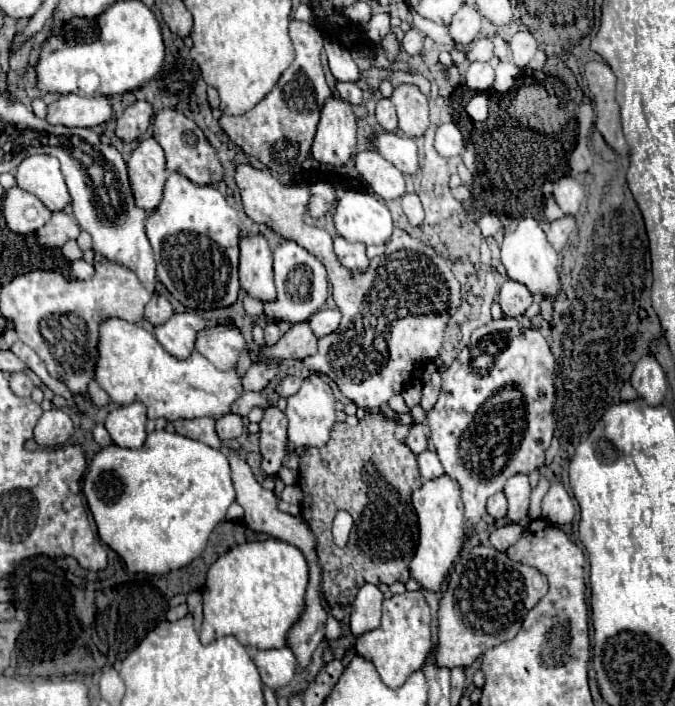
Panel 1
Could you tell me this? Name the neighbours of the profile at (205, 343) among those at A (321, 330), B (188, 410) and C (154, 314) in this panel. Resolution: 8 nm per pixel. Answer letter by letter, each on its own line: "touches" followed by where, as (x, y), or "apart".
A: apart
B: touches (212, 363)
C: apart

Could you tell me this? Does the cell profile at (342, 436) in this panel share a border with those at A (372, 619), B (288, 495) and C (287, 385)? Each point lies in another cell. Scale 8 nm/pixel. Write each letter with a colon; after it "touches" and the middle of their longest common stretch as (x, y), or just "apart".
A: touches (358, 589)
B: touches (302, 493)
C: apart

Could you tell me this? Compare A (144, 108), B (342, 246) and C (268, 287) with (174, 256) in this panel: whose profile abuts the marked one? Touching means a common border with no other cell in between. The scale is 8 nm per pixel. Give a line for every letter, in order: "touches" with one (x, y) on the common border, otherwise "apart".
A: apart
B: apart
C: touches (238, 262)

